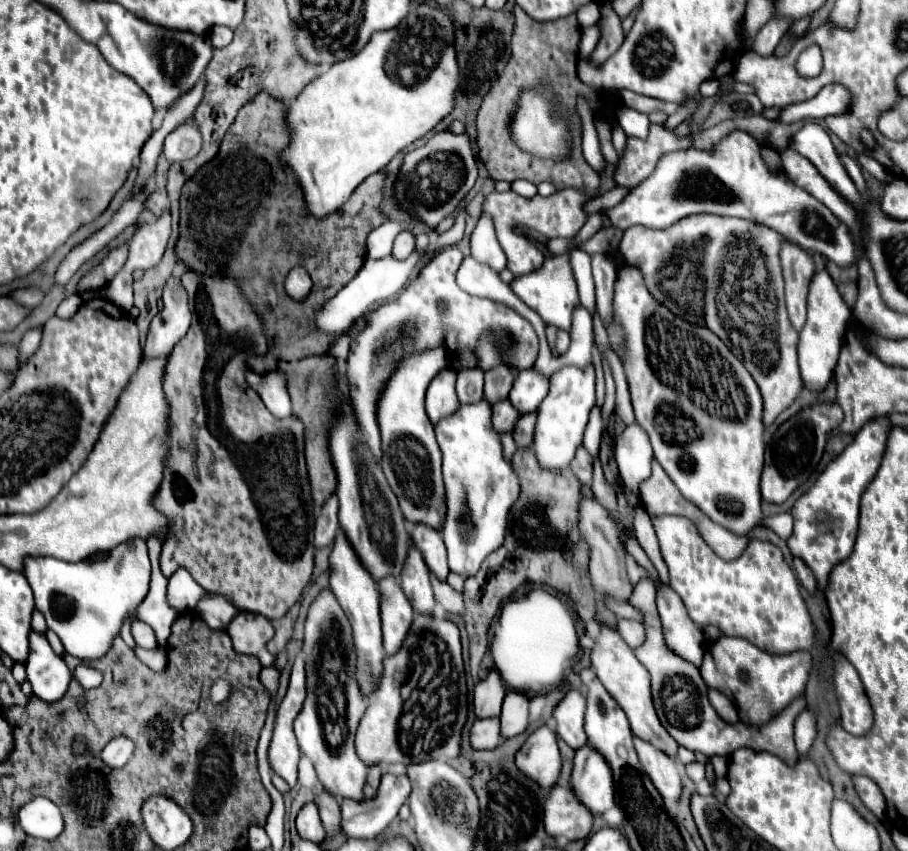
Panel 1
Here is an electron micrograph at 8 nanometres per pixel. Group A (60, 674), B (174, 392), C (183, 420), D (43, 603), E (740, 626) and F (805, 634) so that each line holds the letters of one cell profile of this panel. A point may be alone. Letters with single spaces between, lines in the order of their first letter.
A
B C
D
E F

